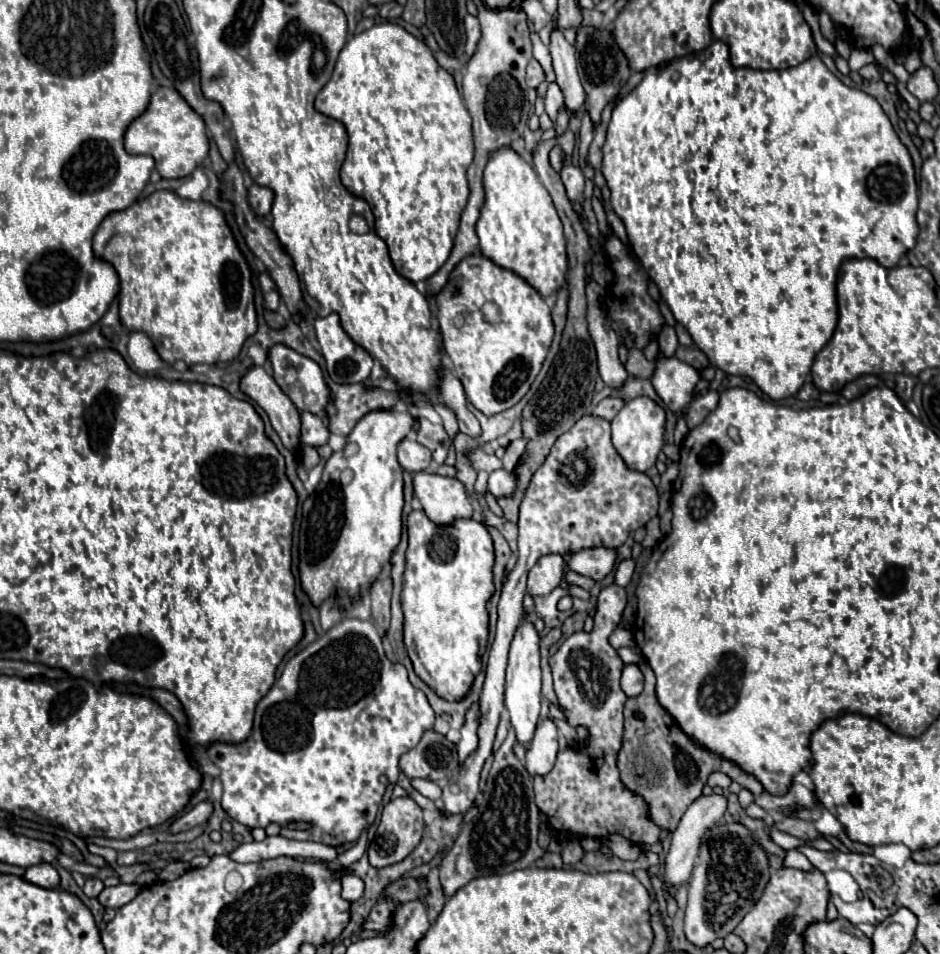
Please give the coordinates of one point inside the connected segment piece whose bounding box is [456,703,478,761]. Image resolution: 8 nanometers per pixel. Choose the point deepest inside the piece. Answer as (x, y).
(469, 742)

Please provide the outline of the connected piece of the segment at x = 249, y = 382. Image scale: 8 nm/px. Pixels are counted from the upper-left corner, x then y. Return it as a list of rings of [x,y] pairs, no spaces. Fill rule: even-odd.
[[[252,367],[240,381],[240,389],[268,413],[284,447],[296,453],[300,447],[300,411],[282,393],[276,381],[262,367]]]

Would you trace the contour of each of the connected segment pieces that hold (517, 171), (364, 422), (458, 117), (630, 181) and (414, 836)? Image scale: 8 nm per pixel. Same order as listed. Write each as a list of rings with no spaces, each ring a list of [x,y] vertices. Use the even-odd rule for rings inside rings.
[[[510,147],[494,151],[484,169],[486,201],[476,223],[480,253],[492,263],[514,271],[542,297],[556,293],[566,281],[566,239],[552,197],[528,161]]]
[[[376,409],[364,415],[352,433],[346,437],[346,447],[324,465],[322,481],[318,489],[302,505],[302,529],[300,529],[300,581],[314,605],[322,605],[332,593],[346,591],[354,601],[360,591],[380,575],[382,565],[390,561],[402,531],[402,507],[404,507],[404,479],[402,467],[396,461],[398,443],[414,429],[416,419],[410,413],[394,409]]]
[[[384,21],[380,25],[374,25],[358,35],[354,35],[346,45],[344,49],[340,51],[338,55],[338,61],[336,61],[336,67],[334,67],[334,73],[330,77],[330,81],[322,87],[322,91],[318,93],[316,97],[316,109],[324,115],[330,115],[338,121],[342,121],[346,125],[346,131],[348,131],[348,153],[346,153],[346,161],[340,168],[340,179],[344,183],[344,187],[366,199],[372,207],[372,213],[376,217],[376,233],[386,241],[388,249],[390,249],[390,259],[394,263],[394,269],[410,279],[412,283],[418,283],[418,281],[424,281],[428,279],[430,275],[434,275],[448,259],[450,251],[452,251],[452,245],[454,245],[454,237],[456,237],[456,231],[458,231],[458,223],[460,223],[460,215],[466,207],[466,201],[468,201],[468,181],[466,181],[466,169],[470,167],[472,163],[472,157],[474,157],[474,139],[472,139],[472,117],[468,115],[464,103],[462,103],[462,97],[458,93],[458,87],[454,83],[454,77],[442,69],[438,65],[438,61],[434,59],[430,47],[416,39],[414,35],[410,35],[404,27],[396,25],[396,23],[390,21]]]
[[[714,41],[710,47],[698,53],[688,53],[660,71],[648,69],[640,85],[614,107],[602,151],[602,173],[612,191],[612,209],[622,219],[634,253],[638,255],[644,271],[658,285],[676,321],[688,329],[698,349],[708,357],[710,365],[730,375],[750,377],[774,401],[796,395],[812,369],[814,357],[828,343],[836,329],[836,275],[840,263],[852,257],[870,257],[890,269],[896,267],[900,257],[916,245],[918,185],[908,149],[894,133],[892,123],[882,111],[880,103],[860,89],[846,87],[834,73],[826,69],[818,57],[808,57],[796,67],[782,69],[782,73],[748,67],[736,69],[730,65],[728,45],[724,41]],[[874,169],[876,191],[872,187],[874,181],[870,179]]]
[[[400,797],[392,799],[390,803],[384,805],[380,825],[376,829],[376,835],[368,847],[368,861],[372,867],[382,869],[394,863],[400,863],[404,857],[408,857],[414,847],[420,843],[424,833],[424,821],[422,821],[422,809],[410,799],[410,797]]]

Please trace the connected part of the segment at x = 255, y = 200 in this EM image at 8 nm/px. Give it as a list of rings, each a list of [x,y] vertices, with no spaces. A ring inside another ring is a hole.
[[[256,183],[248,189],[248,203],[252,205],[252,209],[256,211],[256,215],[260,215],[260,217],[264,217],[264,215],[270,213],[272,201],[274,201],[274,191],[272,189],[256,185]]]

